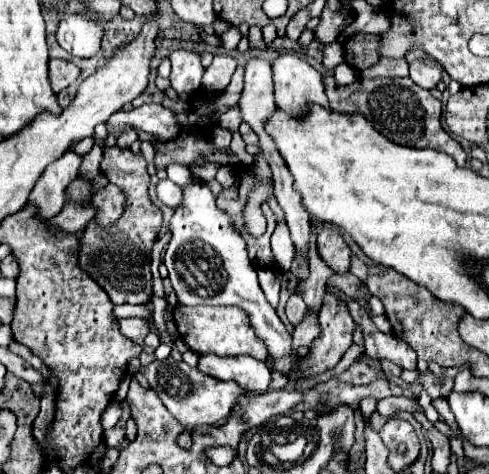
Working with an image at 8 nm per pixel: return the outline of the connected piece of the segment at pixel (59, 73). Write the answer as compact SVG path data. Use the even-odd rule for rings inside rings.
M51 60L49 62L49 80L51 80L51 88L53 92L63 92L69 84L73 84L77 80L77 76L81 74L81 68L75 66L73 62L67 60Z

